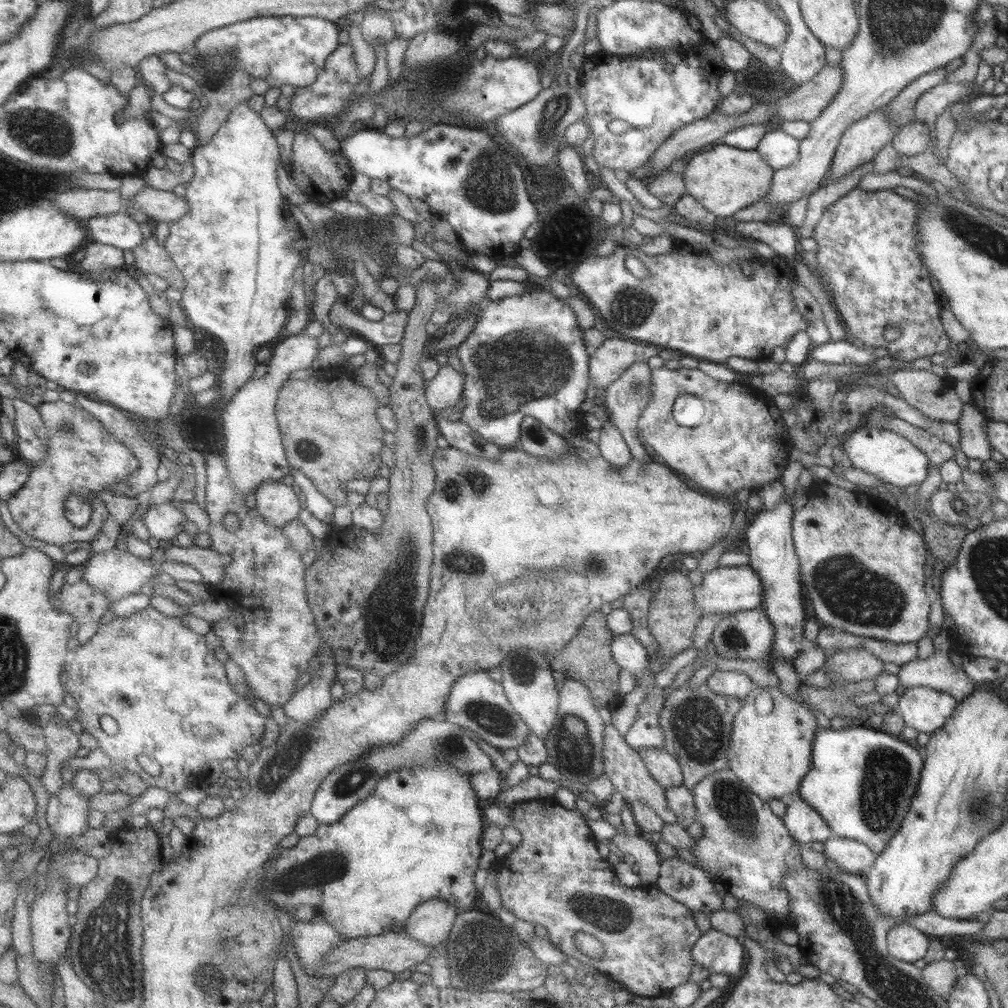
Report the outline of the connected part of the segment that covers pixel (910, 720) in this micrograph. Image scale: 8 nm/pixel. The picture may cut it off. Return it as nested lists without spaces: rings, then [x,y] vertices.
[[[927,686],[906,687],[896,706],[905,726],[932,734],[942,728],[959,704],[951,694]]]

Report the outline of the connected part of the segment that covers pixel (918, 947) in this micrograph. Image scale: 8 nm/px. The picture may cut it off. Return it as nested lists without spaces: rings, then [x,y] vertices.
[[[896,925],[888,932],[888,951],[893,958],[913,963],[925,958],[930,939],[931,936],[920,932],[912,925]]]

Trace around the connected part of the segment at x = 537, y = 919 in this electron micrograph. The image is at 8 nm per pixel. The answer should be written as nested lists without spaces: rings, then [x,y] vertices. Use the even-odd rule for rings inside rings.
[[[555,797],[517,804],[511,814],[516,827],[524,835],[522,843],[510,846],[513,851],[494,862],[497,885],[506,909],[514,911],[524,921],[544,926],[549,931],[550,940],[561,950],[584,965],[593,966],[602,975],[607,975],[611,984],[634,995],[659,997],[690,980],[694,968],[690,952],[703,933],[696,925],[693,913],[684,904],[669,898],[656,886],[647,891],[623,886],[614,872],[614,866],[598,854],[596,840],[580,811],[562,806]],[[578,932],[590,934],[604,945],[605,952],[601,959],[582,954],[576,942]]]

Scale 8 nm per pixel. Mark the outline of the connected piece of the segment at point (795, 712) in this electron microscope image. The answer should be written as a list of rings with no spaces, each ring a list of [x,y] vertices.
[[[778,685],[768,687],[774,707],[766,715],[760,715],[754,707],[754,699],[761,692],[761,688],[755,687],[746,698],[746,703],[735,714],[730,748],[727,752],[727,769],[731,770],[748,788],[757,794],[764,802],[772,799],[781,799],[784,794],[792,794],[799,790],[800,783],[805,774],[808,774],[812,764],[812,741],[815,732],[820,729],[814,715],[804,705],[793,701],[788,695],[780,691]]]

